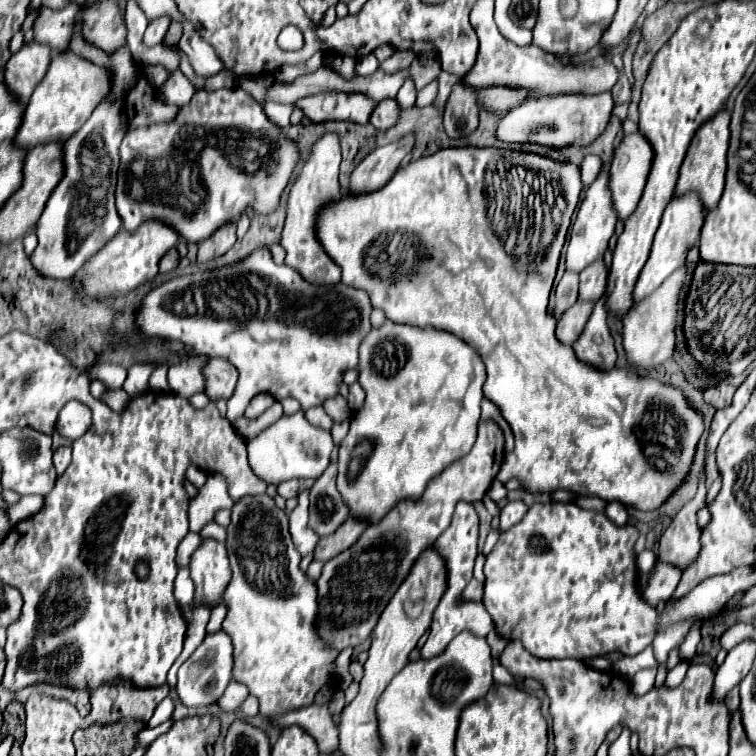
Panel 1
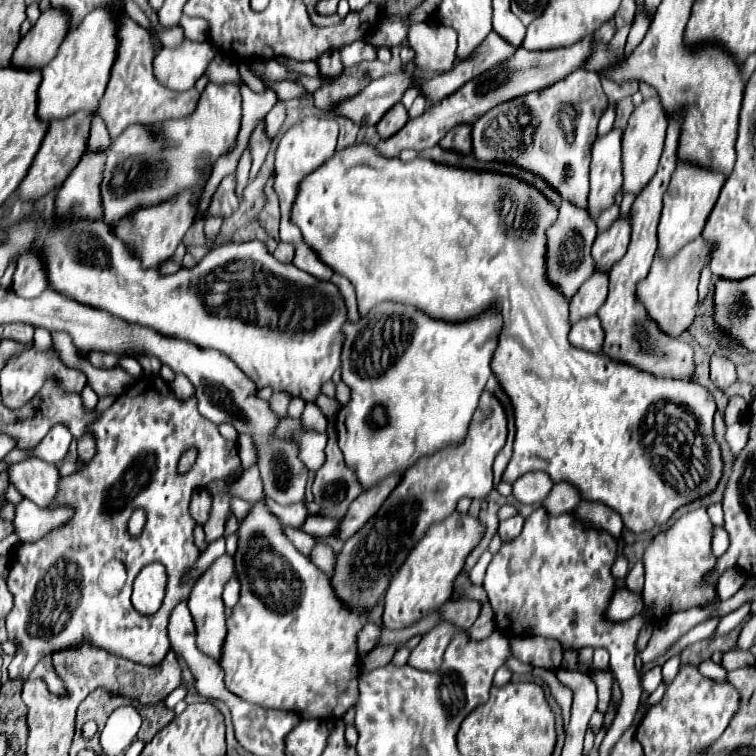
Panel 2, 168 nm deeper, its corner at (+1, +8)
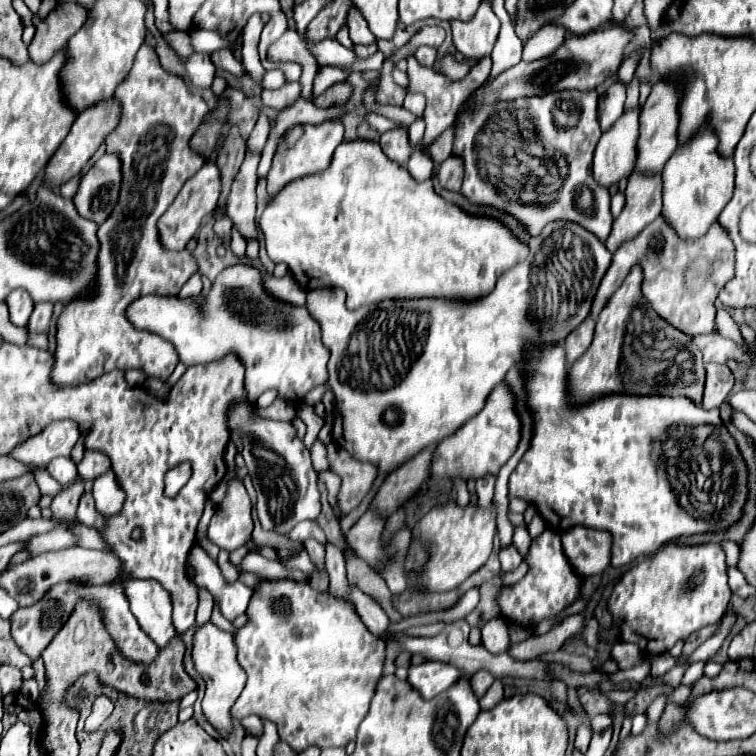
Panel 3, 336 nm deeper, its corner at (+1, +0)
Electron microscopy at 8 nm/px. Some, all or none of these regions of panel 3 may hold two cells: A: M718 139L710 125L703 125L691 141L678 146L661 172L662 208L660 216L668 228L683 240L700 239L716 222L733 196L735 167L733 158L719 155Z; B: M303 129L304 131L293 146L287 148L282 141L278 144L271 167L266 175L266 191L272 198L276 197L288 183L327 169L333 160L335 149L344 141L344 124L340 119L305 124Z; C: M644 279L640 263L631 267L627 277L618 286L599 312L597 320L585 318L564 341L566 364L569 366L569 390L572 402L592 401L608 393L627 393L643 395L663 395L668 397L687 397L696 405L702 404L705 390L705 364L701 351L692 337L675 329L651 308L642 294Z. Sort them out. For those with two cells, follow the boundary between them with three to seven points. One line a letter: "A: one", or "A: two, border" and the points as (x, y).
A: one
B: one
C: two, border (596, 320), (590, 344), (584, 353), (569, 366)

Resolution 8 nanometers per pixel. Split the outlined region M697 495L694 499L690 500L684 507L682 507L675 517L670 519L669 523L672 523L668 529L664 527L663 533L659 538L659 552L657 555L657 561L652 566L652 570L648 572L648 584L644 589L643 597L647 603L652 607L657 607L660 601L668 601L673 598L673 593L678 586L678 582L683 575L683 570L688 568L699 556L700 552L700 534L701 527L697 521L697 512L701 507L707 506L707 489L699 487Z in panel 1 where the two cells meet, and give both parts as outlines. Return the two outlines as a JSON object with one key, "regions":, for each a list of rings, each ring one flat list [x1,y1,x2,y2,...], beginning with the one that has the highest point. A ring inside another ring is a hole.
{"regions":[[[699,487,697,495,682,507,668,529,664,527,659,538,657,560,667,561,686,570,699,556,701,527,697,521,697,512,707,506,707,489]],[[657,560,652,570,648,572,648,584,644,589,643,597,652,607,657,607,660,601,668,601,673,598,673,593,683,575,680,569,673,563]]]}

